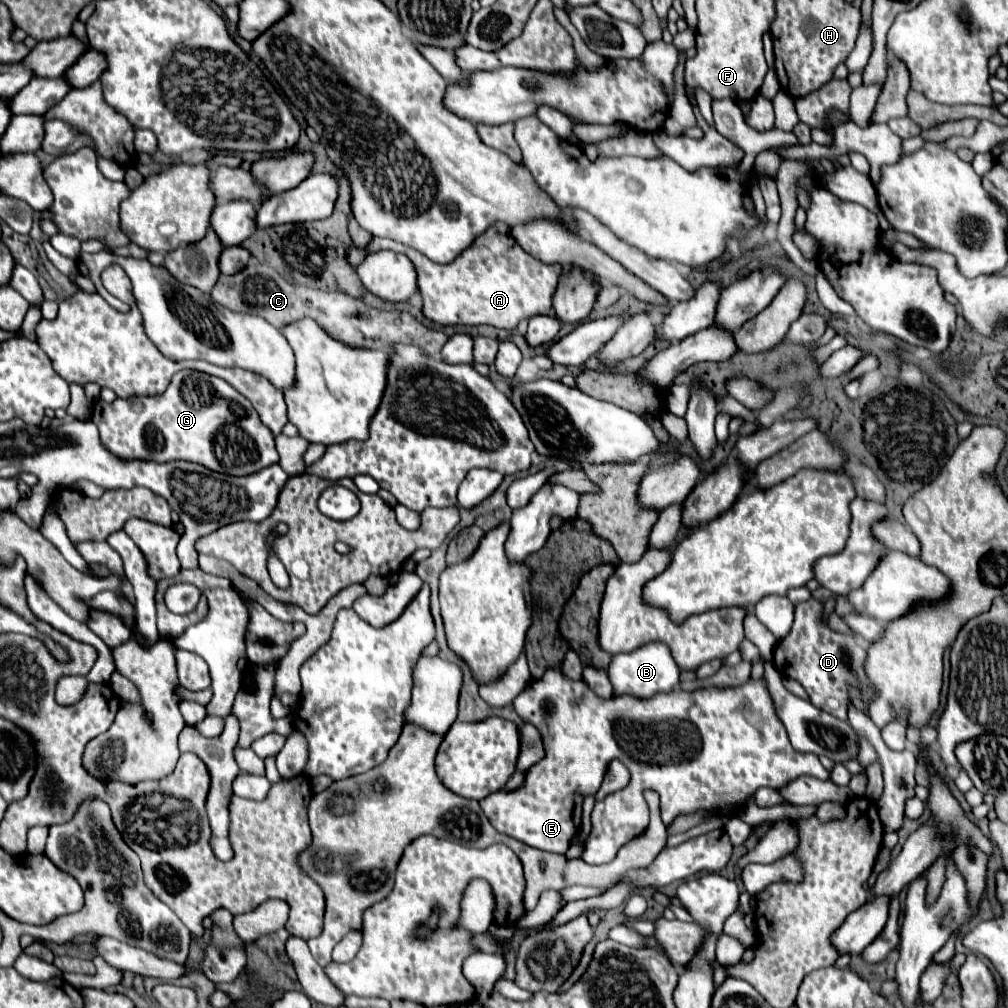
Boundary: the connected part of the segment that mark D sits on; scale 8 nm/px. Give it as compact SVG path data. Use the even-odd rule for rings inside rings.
M808 599L796 605L794 625L790 633L778 641L774 653L774 665L782 675L796 679L808 693L812 705L846 719L848 715L848 687L856 685L854 669L864 669L866 647L862 647L852 633L838 633L824 621L824 605L816 599Z

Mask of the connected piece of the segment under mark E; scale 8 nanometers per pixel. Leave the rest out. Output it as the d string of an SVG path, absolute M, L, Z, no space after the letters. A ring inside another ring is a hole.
M546 669L546 673L544 673L540 679L532 679L530 685L514 699L514 709L516 709L516 713L522 717L522 721L532 723L536 729L540 729L540 733L542 733L542 737L544 737L544 745L546 745L546 757L528 769L526 781L524 781L524 785L522 785L520 789L508 791L508 793L506 793L506 791L496 791L496 793L492 793L492 795L488 795L488 797L484 797L484 799L480 801L480 807L484 809L488 821L492 823L494 829L498 829L498 831L502 831L502 833L506 833L506 835L510 835L510 837L514 837L514 839L518 839L518 841L530 845L530 847L538 847L538 849L542 849L542 851L564 853L564 851L568 851L568 843L572 841L574 833L576 833L578 827L580 827L582 799L584 799L586 795L594 795L594 793L600 789L602 775L604 775L608 763L610 763L612 759L620 759L620 761L628 767L628 771L630 771L631 778L628 785L626 785L624 789L616 791L616 793L610 793L610 795L604 797L602 801L596 801L596 805L594 805L594 809L592 809L592 831L590 831L588 839L584 841L584 851L582 851L582 857L580 857L582 861L586 861L586 863L590 863L590 865L604 865L604 863L610 863L610 861L616 857L616 853L618 853L618 849L620 849L622 845L626 845L626 843L628 843L630 839L634 839L636 835L644 833L644 829L648 827L648 805L646 805L646 801L644 801L643 792L647 789L656 791L660 796L662 821L664 821L666 827L670 827L670 825L676 821L676 817L692 815L692 813L698 813L698 811L706 811L706 813L714 813L714 815L726 815L726 817L732 815L732 813L736 815L736 813L744 807L744 803L746 803L746 801L756 793L756 789L760 789L760 787L780 789L780 787L784 787L786 783L790 783L790 781L794 781L794 779L798 779L798 777L802 777L802 775L812 775L812 777L816 777L816 779L828 779L828 771L822 767L822 763L818 761L816 755L798 753L798 751L788 743L788 735L786 735L784 725L780 723L780 719L778 719L778 715L776 715L776 711L774 711L772 695L770 695L770 691L768 691L768 687L766 687L766 679L764 679L764 677L762 677L762 679L752 679L752 677L750 677L750 679L748 679L744 685L740 685L740 687L726 687L726 689L722 689L722 687L710 687L710 689L696 689L696 691L690 691L690 693L688 693L688 691L670 691L670 693L660 693L660 695L654 695L652 699L642 701L642 699L632 699L632 695L616 695L616 697L612 697L612 699L600 699L596 693L592 693L592 691L588 689L588 685L586 685L584 681L572 681L572 679L568 679L560 669Z

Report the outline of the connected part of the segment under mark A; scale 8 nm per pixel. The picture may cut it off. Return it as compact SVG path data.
M492 223L490 231L478 235L466 251L446 265L438 265L420 255L420 251L382 237L374 237L366 251L350 247L348 259L356 267L368 253L380 249L404 253L412 259L418 273L418 289L424 297L422 311L428 319L442 325L494 325L498 329L514 329L522 319L550 315L552 295L562 273L560 265L544 265L528 255L512 239L512 229L506 223Z

